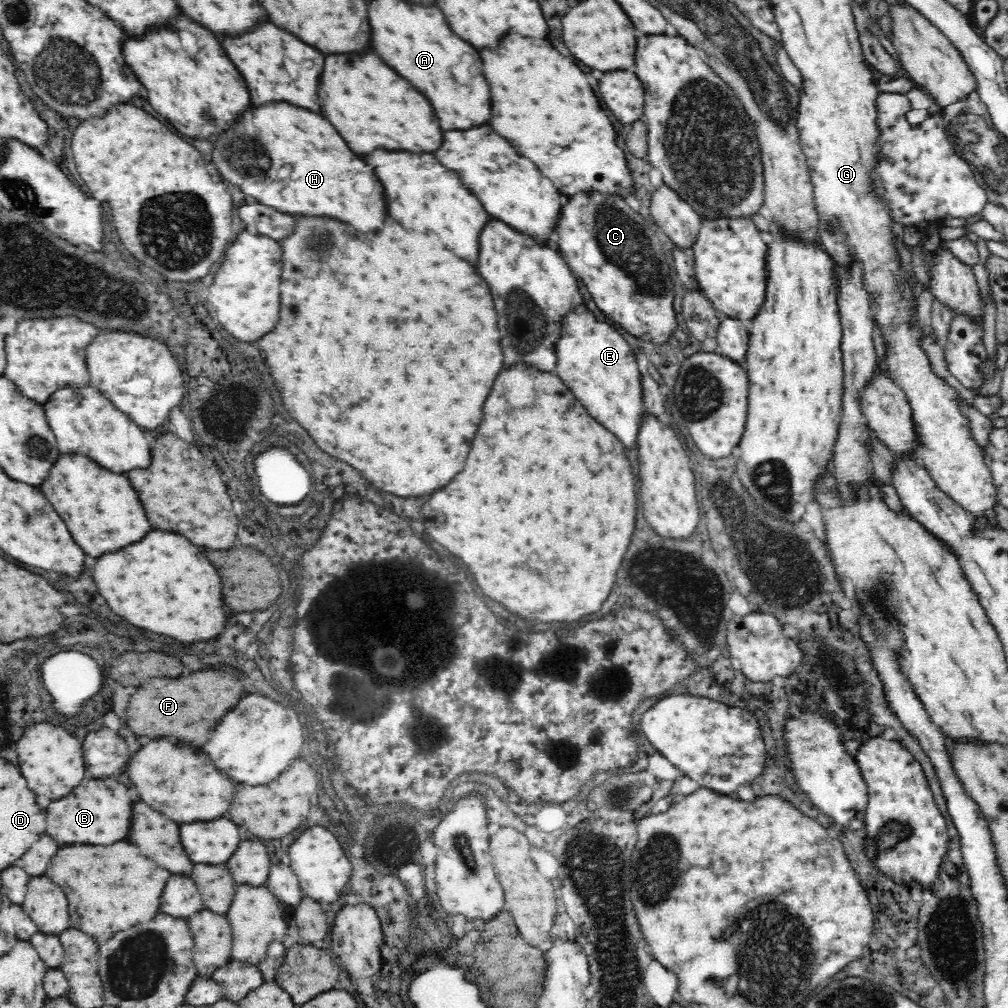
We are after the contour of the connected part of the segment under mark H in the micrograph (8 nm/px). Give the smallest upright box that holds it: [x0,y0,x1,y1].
[212,102,384,232]

